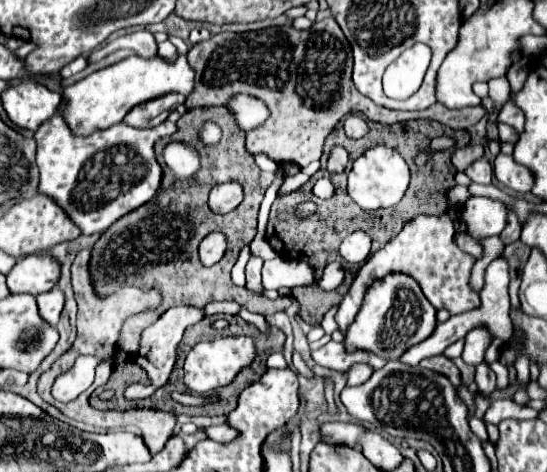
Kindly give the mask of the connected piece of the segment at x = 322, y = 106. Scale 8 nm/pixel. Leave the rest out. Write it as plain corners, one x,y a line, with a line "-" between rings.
333,17
315,21
311,29
305,31
295,29
291,23
247,33
223,31
209,41
193,45
187,59
195,69
195,91
185,99
185,107
223,105
237,93
259,97
269,107
269,119
263,127
247,133
247,151
263,153
275,163
297,163
299,167
307,167
311,161
321,159
325,137
335,129
337,121
351,111
359,111
367,119
385,125
407,119
435,119
451,129
469,129
485,115
481,105
447,109
435,103
423,111
377,107
353,85
351,45

